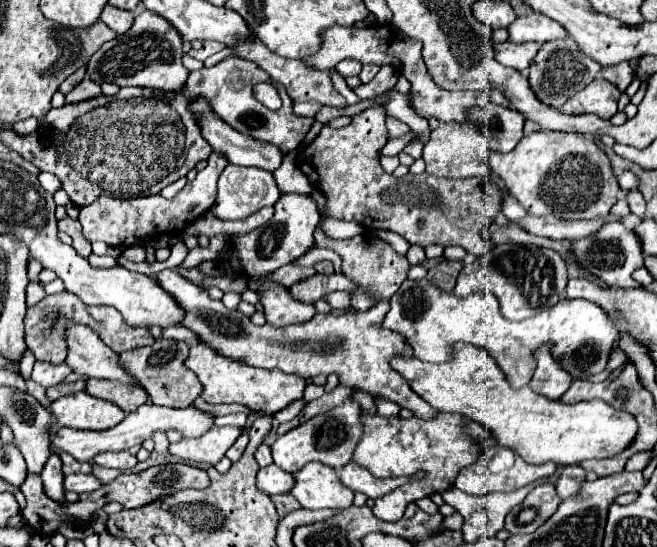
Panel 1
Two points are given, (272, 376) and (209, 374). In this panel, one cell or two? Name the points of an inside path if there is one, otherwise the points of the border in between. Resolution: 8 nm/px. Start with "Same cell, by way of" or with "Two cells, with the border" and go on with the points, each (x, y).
Same cell, by way of (232, 386)

